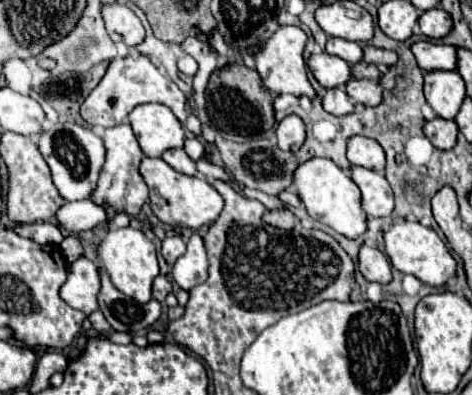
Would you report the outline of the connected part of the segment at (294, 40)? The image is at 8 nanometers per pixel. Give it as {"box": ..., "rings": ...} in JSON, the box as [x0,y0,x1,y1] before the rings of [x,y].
{"box":[254,25,316,99],"rings":[[[284,25],[284,27],[278,27],[278,31],[270,37],[270,41],[264,43],[262,51],[256,53],[254,61],[256,61],[256,69],[262,77],[262,83],[264,87],[274,93],[274,95],[294,95],[294,97],[308,97],[308,99],[314,99],[316,97],[316,91],[314,87],[310,85],[308,81],[308,75],[306,75],[306,63],[304,63],[304,47],[306,47],[306,33],[300,29],[300,27],[292,27],[292,25]]]}

